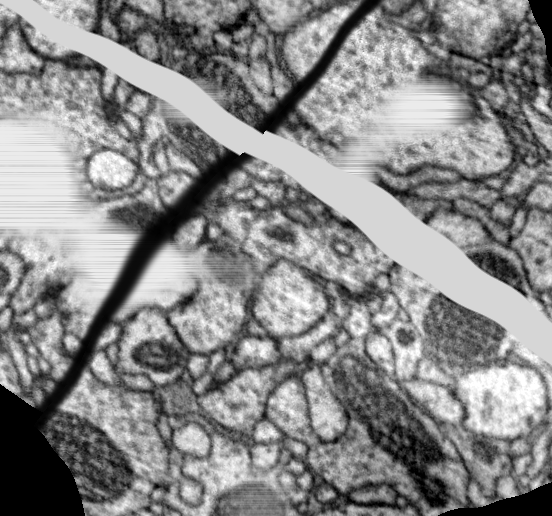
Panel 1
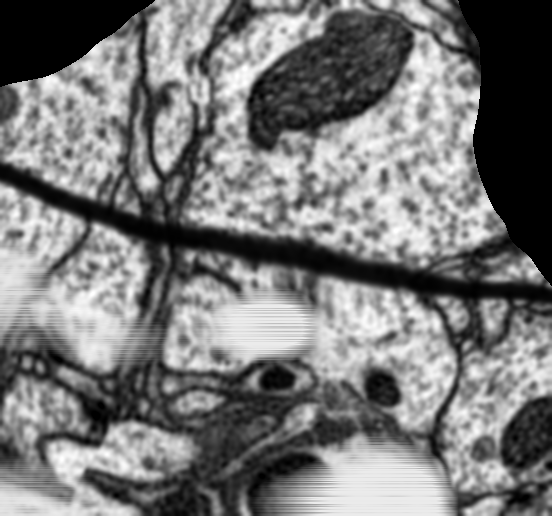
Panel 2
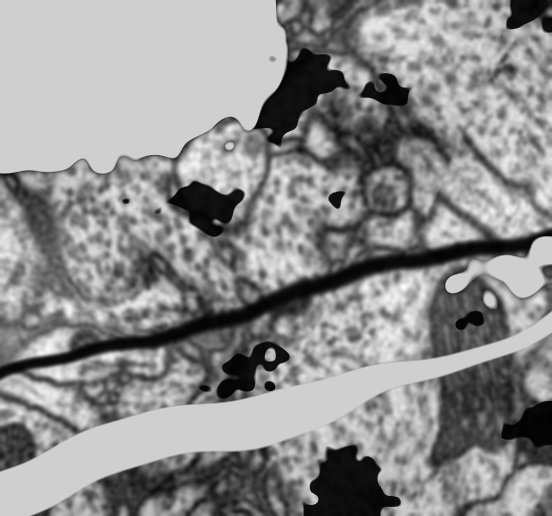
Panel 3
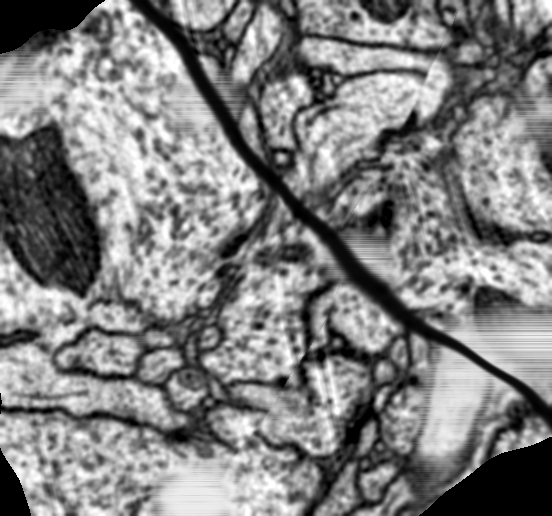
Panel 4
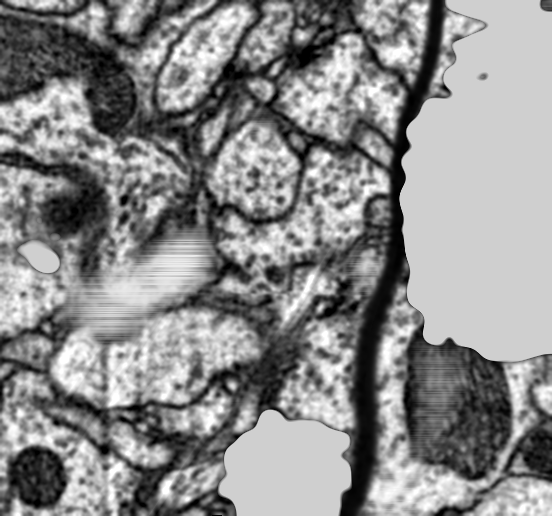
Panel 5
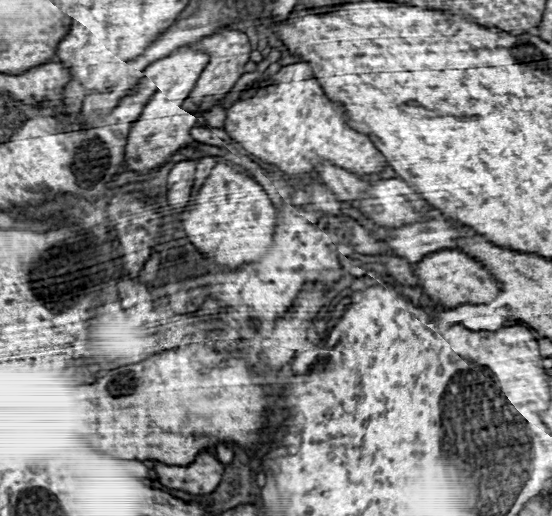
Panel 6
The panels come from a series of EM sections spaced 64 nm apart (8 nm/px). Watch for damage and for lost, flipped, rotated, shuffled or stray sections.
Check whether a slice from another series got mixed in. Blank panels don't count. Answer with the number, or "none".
1

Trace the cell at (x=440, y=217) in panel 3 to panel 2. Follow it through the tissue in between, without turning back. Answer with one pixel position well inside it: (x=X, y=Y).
(x=173, y=127)

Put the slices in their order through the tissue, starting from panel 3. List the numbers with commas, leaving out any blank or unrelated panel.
3, 4, 5, 6, 2

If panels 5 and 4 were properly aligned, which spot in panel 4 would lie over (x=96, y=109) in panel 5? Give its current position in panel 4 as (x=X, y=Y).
(x=507, y=302)

